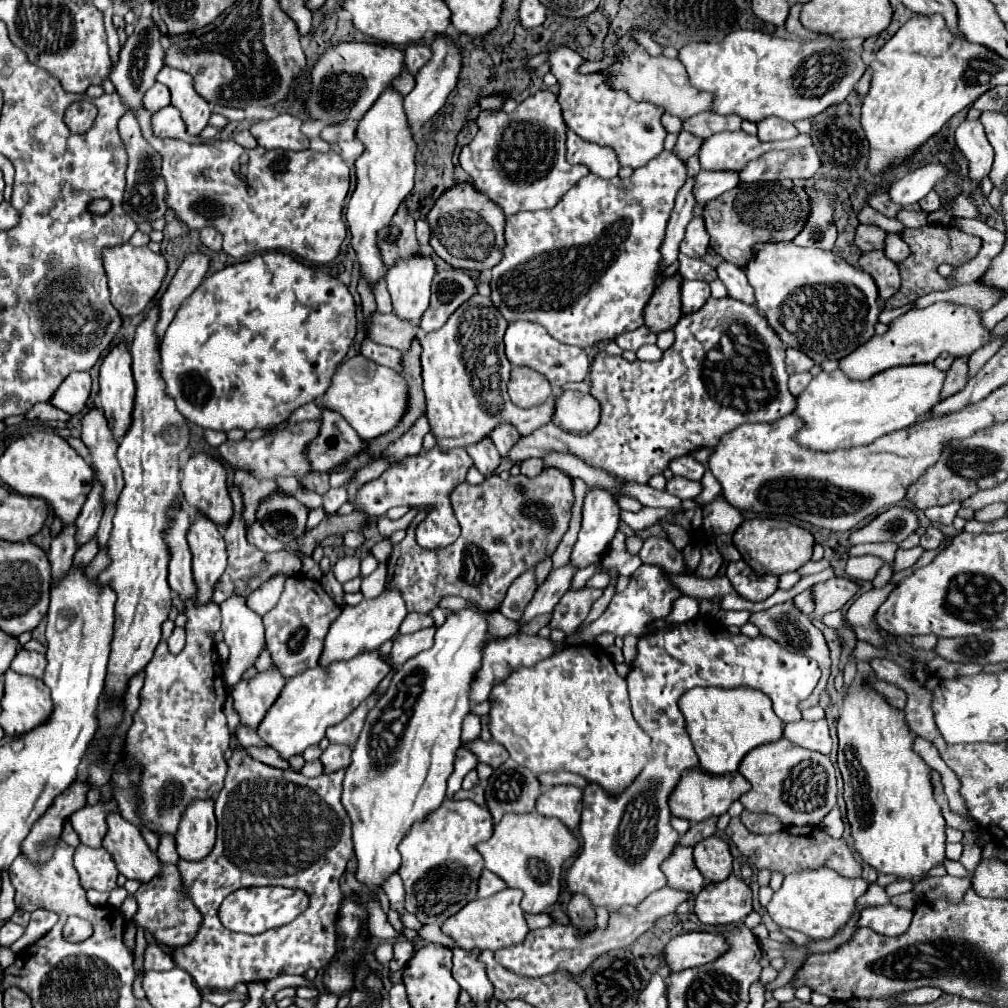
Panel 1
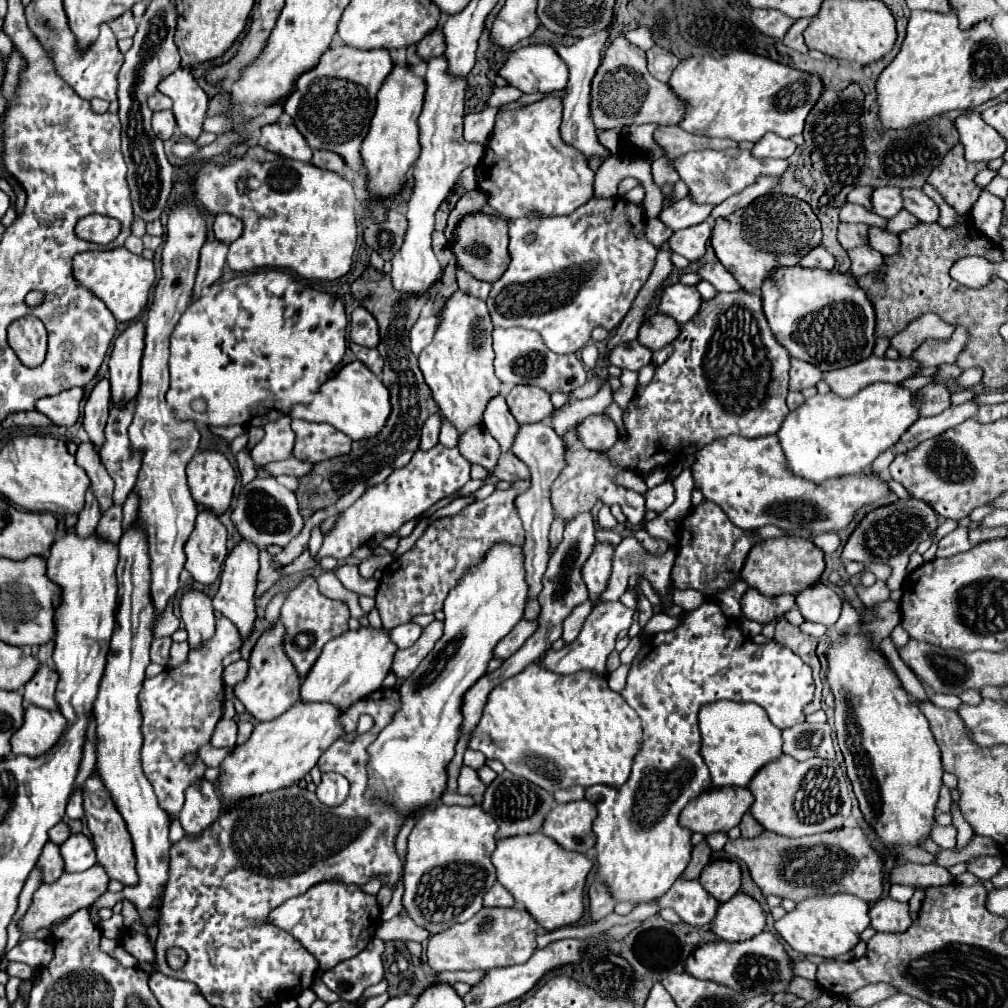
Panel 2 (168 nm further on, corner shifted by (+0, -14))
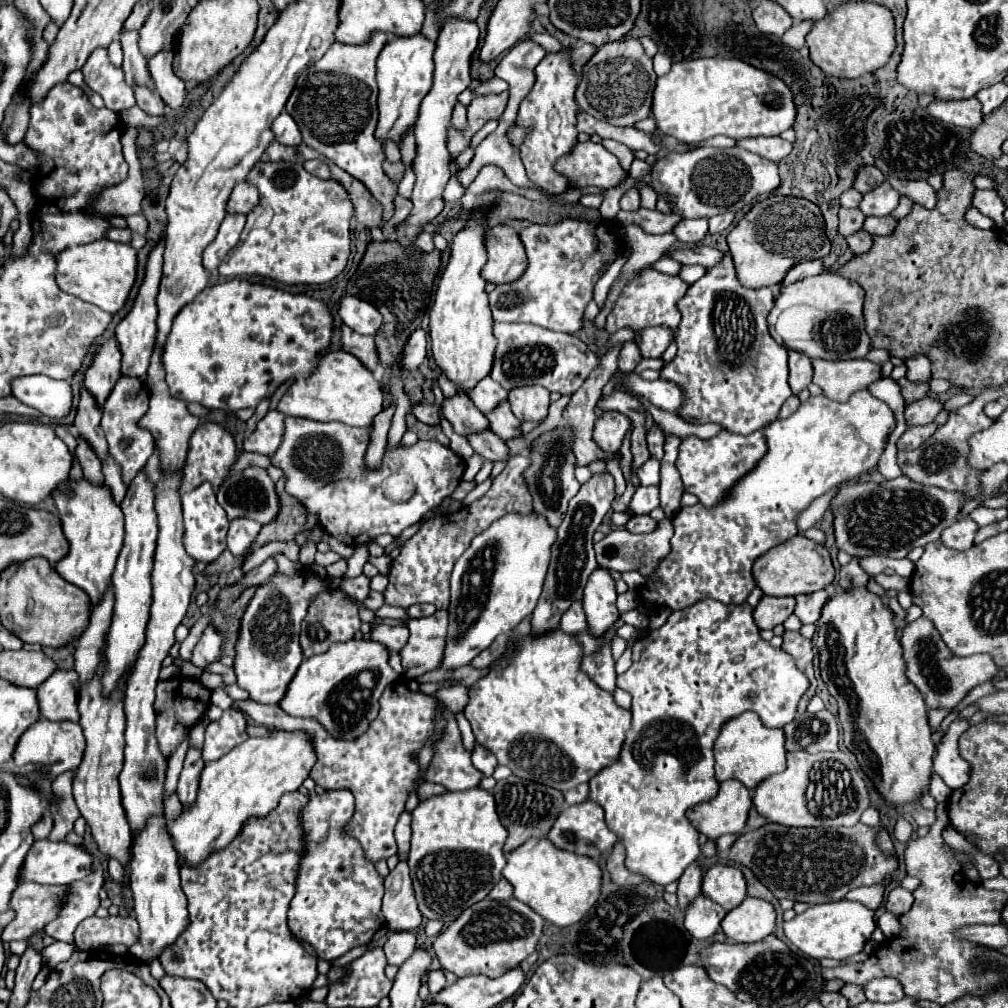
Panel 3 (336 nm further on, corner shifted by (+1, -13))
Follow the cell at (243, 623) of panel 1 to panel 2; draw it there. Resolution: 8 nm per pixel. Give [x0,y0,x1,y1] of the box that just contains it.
[213,541,259,643]

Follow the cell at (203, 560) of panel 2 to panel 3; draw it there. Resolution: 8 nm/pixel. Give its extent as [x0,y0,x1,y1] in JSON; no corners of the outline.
[182,482,228,564]

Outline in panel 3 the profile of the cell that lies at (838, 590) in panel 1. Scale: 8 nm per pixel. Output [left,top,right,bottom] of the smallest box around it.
[794,590,828,624]

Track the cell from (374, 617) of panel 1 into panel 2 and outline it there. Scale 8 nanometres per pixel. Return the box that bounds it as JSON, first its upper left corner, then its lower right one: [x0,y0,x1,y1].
[301,625,397,711]

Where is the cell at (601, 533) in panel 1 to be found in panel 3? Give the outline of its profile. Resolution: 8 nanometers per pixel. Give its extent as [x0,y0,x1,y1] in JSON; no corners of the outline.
[584,568,618,636]

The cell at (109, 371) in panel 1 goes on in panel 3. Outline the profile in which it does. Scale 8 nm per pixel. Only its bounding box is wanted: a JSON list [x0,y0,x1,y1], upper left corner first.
[116,234,164,378]

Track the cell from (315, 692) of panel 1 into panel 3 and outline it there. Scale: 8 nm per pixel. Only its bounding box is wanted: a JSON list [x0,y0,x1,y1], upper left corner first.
[166,730,316,866]

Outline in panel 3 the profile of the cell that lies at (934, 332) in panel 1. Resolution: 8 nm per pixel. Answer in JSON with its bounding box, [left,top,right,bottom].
[812,360,880,402]

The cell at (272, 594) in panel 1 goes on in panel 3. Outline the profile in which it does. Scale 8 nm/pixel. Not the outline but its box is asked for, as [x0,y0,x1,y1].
[270,418,466,548]

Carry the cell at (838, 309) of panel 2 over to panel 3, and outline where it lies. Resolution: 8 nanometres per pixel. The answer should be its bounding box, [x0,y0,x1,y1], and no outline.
[770,274,870,358]

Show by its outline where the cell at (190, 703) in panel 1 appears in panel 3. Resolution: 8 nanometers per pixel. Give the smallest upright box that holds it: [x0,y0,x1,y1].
[154,676,210,758]

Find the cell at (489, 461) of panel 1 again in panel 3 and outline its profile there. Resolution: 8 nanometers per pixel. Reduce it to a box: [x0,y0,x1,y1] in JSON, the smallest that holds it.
[442,392,490,436]

